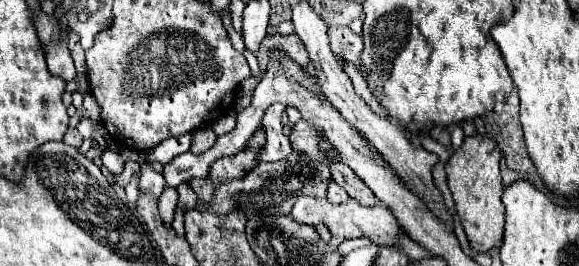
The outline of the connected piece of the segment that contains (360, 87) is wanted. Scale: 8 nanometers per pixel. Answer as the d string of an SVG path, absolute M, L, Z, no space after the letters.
M345 61L343 70L351 79L357 95L359 95L370 106L373 112L388 119L389 116L387 112L385 112L385 109L379 104L379 102L377 102L377 99L373 96L371 90L369 90L367 82L359 74L355 66Z

